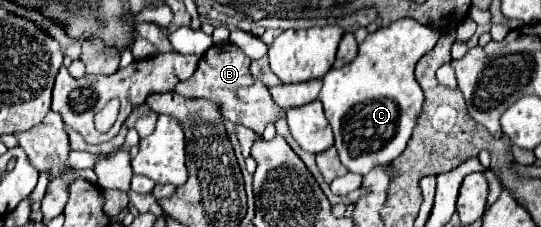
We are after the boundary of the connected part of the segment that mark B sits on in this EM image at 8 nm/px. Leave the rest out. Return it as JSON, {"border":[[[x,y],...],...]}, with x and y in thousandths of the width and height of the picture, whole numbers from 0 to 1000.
{"border":[[[429,189],[418,198],[392,198],[370,260],[362,330],[355,348],[344,348],[340,366],[329,366],[322,392],[329,419],[340,419],[344,436],[384,436],[399,454],[410,489],[410,515],[451,551],[466,568],[470,586],[484,586],[488,551],[495,533],[510,533],[518,515],[518,471],[503,445],[495,419],[495,383],[484,374],[477,348],[462,322],[462,260],[451,242],[451,225]]]}

